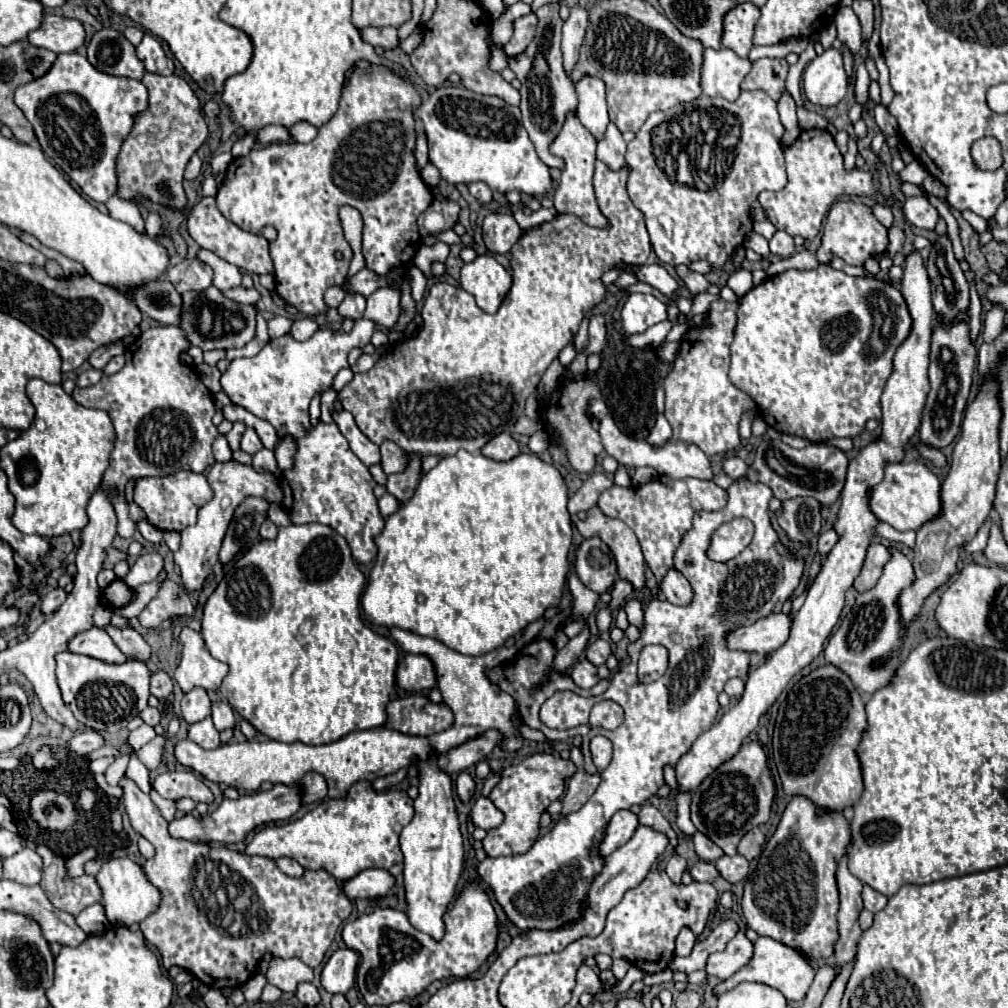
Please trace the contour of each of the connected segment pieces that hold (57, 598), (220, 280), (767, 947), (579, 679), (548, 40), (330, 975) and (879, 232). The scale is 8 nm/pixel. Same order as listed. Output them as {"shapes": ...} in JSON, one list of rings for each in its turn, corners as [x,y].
{"shapes":[[[[61,587],[45,593],[43,599],[41,599],[41,613],[43,613],[43,615],[55,613],[55,611],[59,609],[59,605],[65,601],[65,597],[67,597],[67,591],[61,589]]],[[[201,249],[197,257],[215,271],[213,285],[217,289],[227,291],[227,289],[233,289],[233,287],[239,287],[241,285],[241,271],[235,265],[223,261],[221,257],[217,257],[217,255],[213,255],[211,251],[205,251],[205,249]]],[[[759,937],[755,941],[755,951],[753,951],[751,961],[743,969],[739,969],[733,977],[715,985],[713,995],[721,995],[721,993],[733,989],[735,985],[739,985],[743,981],[753,981],[753,983],[763,983],[763,985],[775,987],[777,991],[781,991],[785,995],[787,1001],[803,1001],[803,997],[807,995],[807,991],[813,983],[813,977],[815,977],[813,965],[797,949],[785,947],[783,943],[779,943],[775,939],[769,939],[769,937]]],[[[583,659],[575,665],[575,671],[571,671],[571,677],[583,689],[589,689],[601,681],[597,675],[597,667],[593,663],[589,663],[587,659]]],[[[557,3],[543,5],[535,11],[535,15],[539,17],[539,27],[535,33],[535,39],[525,49],[525,53],[509,59],[509,69],[521,81],[521,105],[519,105],[519,109],[523,113],[523,125],[529,133],[529,139],[533,141],[533,145],[537,149],[537,155],[541,157],[541,161],[545,165],[555,167],[555,169],[563,169],[563,165],[565,165],[563,159],[551,155],[549,145],[559,135],[567,115],[575,113],[577,93],[575,93],[573,81],[567,77],[567,73],[563,69],[563,61],[561,61],[559,43],[561,43],[561,23],[563,21],[559,17],[559,5]]],[[[337,949],[321,971],[321,985],[327,993],[347,993],[355,985],[357,953],[351,949]]],[[[837,201],[831,205],[827,215],[825,233],[817,249],[817,261],[821,265],[829,265],[833,257],[839,257],[849,265],[863,265],[869,257],[885,253],[887,243],[887,229],[877,221],[871,207],[859,201]]]]}

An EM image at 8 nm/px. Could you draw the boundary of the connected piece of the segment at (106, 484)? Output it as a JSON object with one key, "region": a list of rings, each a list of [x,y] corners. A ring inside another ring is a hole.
{"region":[[[151,327],[125,351],[125,367],[121,371],[101,377],[101,381],[93,387],[75,387],[73,391],[73,399],[79,405],[103,409],[113,421],[117,443],[111,453],[111,465],[103,475],[101,489],[115,491],[111,505],[117,515],[117,535],[123,539],[131,539],[137,523],[145,519],[145,511],[137,503],[127,503],[125,499],[127,481],[137,481],[141,477],[165,477],[183,469],[203,473],[215,463],[211,445],[219,433],[211,421],[215,415],[213,395],[201,383],[195,369],[179,361],[179,353],[187,347],[189,343],[185,343],[185,335],[181,335],[179,327]]]}

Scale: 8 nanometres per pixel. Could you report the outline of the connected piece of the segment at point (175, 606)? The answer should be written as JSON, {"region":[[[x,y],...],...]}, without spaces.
{"region":[[[167,579],[161,585],[157,597],[143,609],[143,613],[139,615],[139,621],[143,627],[155,629],[173,615],[191,615],[191,613],[193,613],[193,605],[189,595],[181,591],[181,583]]]}

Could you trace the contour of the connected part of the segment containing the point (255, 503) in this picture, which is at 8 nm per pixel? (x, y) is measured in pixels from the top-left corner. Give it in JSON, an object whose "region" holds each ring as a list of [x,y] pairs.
{"region":[[[245,499],[231,523],[229,523],[229,529],[225,533],[225,539],[223,539],[223,547],[219,551],[219,561],[225,565],[229,563],[237,553],[249,549],[257,537],[259,537],[259,527],[261,523],[267,519],[267,509],[269,509],[269,503],[265,503],[265,499]]]}

